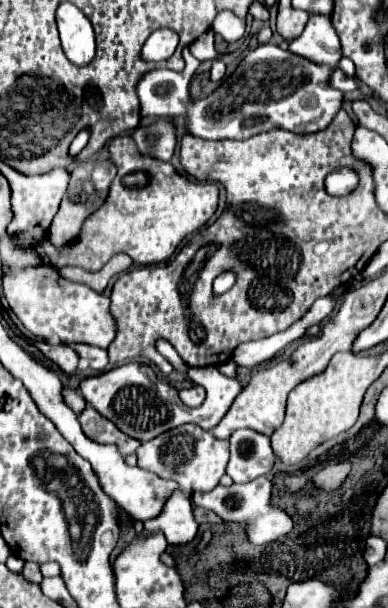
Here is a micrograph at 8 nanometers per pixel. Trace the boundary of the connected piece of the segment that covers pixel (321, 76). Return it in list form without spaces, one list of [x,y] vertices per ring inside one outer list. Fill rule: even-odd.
[[[261,44],[239,64],[239,82],[221,84],[207,98],[193,98],[189,82],[199,60],[185,48],[185,68],[173,72],[157,68],[147,72],[137,84],[141,116],[145,118],[185,118],[191,134],[207,140],[247,140],[255,134],[283,128],[297,134],[317,132],[333,120],[343,102],[343,92],[329,86],[327,66],[317,66],[297,54],[281,50],[275,44]]]

